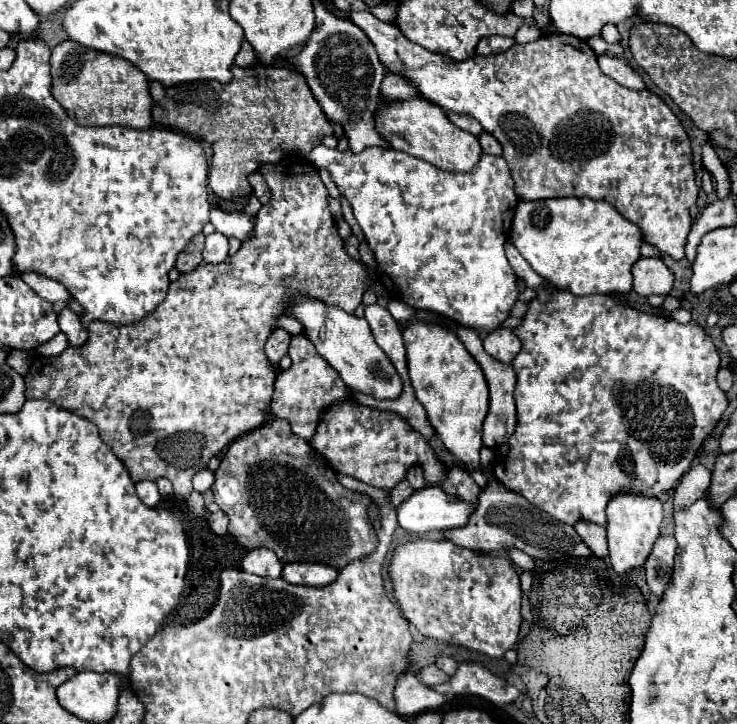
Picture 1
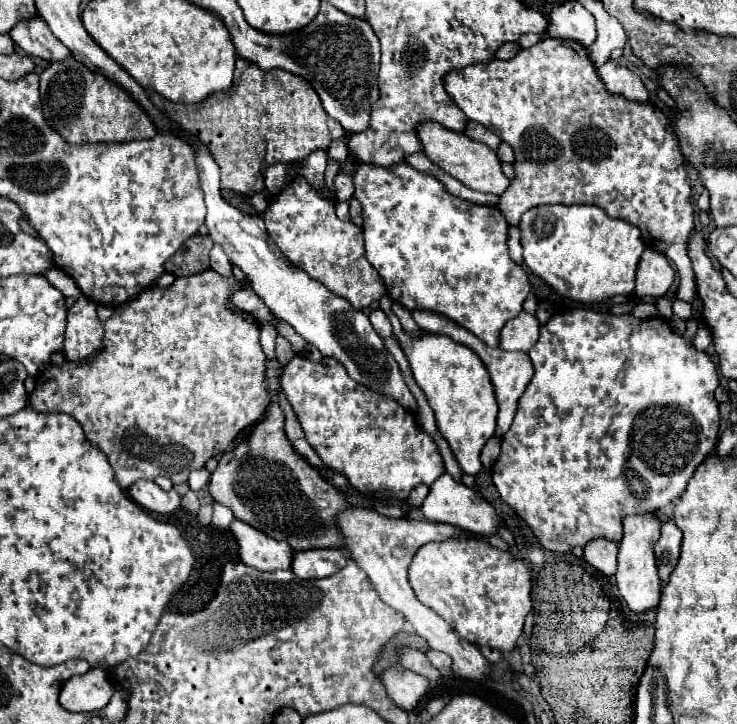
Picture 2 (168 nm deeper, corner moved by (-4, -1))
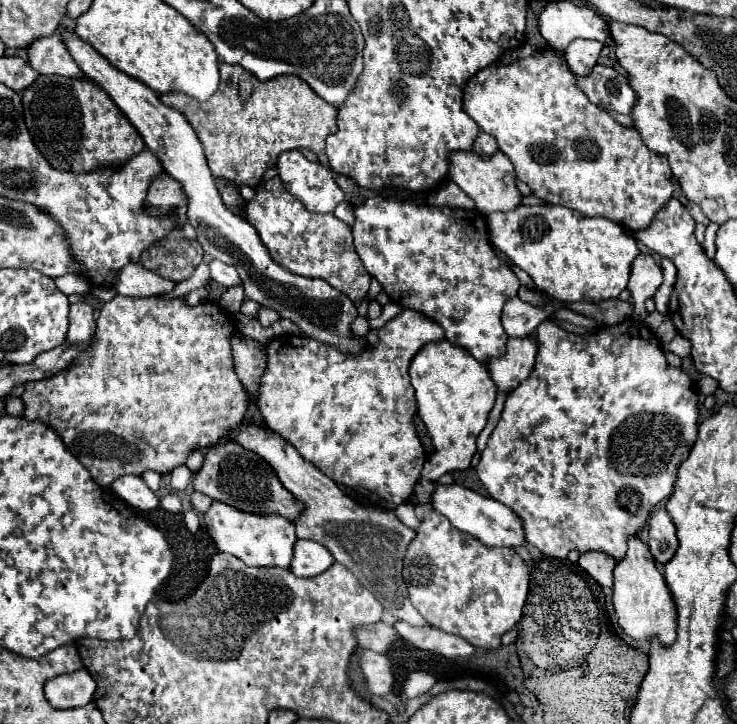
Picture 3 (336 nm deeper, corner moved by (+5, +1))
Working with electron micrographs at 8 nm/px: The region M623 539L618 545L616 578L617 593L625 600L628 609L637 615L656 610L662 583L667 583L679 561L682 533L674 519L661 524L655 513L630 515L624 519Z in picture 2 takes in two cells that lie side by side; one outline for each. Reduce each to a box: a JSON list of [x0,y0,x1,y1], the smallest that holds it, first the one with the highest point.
[[616,513,662,615],[654,519,682,583]]

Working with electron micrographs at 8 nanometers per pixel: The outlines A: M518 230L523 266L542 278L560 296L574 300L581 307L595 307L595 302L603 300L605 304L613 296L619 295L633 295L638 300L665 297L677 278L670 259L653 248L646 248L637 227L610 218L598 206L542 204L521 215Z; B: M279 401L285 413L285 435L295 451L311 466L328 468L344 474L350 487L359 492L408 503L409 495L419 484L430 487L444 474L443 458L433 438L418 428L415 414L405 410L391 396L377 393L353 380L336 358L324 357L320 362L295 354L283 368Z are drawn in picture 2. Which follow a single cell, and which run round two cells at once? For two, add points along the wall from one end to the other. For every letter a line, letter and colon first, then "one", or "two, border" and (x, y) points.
A: two, border (646, 248), (640, 255), (636, 266), (633, 294)
B: two, border (281, 388), (285, 400), (303, 432), (303, 437), (325, 467)

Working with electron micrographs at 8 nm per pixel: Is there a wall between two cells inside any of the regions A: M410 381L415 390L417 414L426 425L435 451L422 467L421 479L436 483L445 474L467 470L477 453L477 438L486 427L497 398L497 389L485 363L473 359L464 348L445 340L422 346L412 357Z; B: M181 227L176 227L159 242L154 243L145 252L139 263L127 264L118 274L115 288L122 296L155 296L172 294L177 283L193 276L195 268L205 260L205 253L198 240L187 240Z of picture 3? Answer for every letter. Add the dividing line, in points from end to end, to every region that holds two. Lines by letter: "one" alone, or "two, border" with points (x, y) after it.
A: one
B: two, border (138, 263), (157, 273), (176, 283)

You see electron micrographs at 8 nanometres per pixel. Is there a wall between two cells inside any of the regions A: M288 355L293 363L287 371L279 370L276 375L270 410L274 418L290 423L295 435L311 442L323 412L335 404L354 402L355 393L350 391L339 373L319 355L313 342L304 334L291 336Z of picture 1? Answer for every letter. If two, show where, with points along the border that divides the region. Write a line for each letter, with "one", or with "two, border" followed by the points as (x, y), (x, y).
A: one

